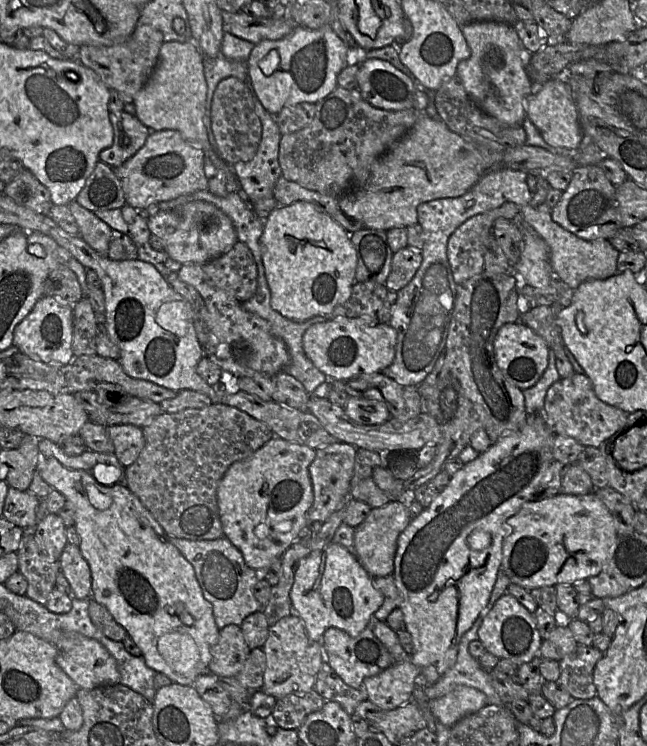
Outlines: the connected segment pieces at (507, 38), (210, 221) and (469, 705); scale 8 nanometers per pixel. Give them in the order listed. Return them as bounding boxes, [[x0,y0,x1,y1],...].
[[457,21,535,126],[146,201,238,265],[429,685,487,727]]

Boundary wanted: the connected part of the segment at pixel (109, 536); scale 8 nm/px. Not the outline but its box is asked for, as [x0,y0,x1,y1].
[39,457,220,686]

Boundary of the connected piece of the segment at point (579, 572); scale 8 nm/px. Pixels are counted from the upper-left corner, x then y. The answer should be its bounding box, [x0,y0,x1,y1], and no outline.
[502,491,617,590]

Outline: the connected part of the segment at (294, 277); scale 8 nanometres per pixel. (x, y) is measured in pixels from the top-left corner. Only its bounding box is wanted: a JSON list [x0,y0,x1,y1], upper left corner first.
[260,201,356,322]

